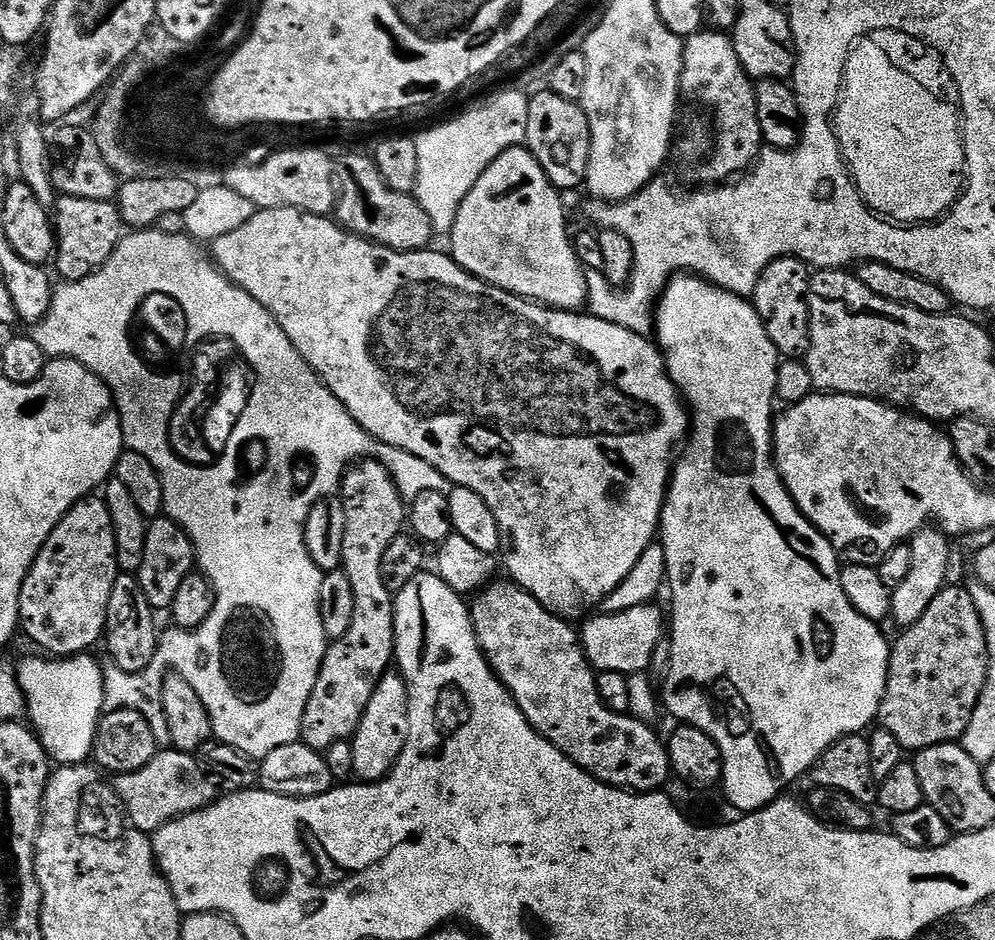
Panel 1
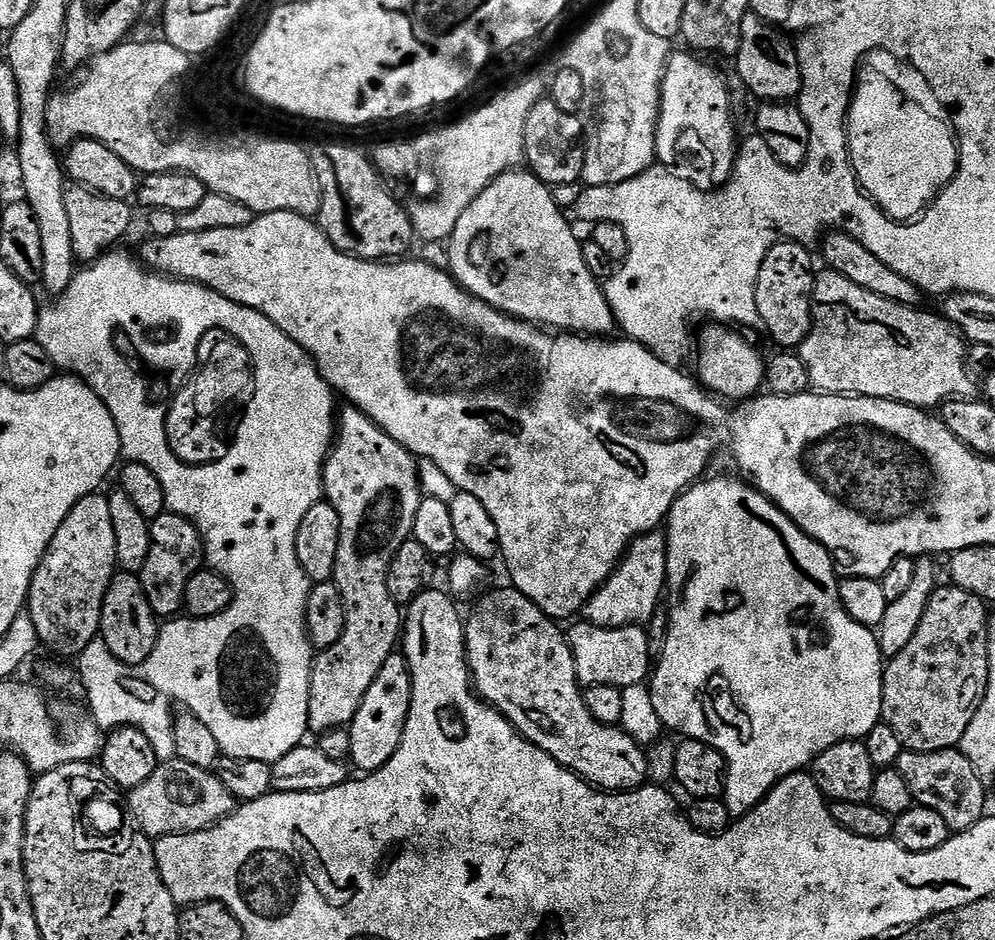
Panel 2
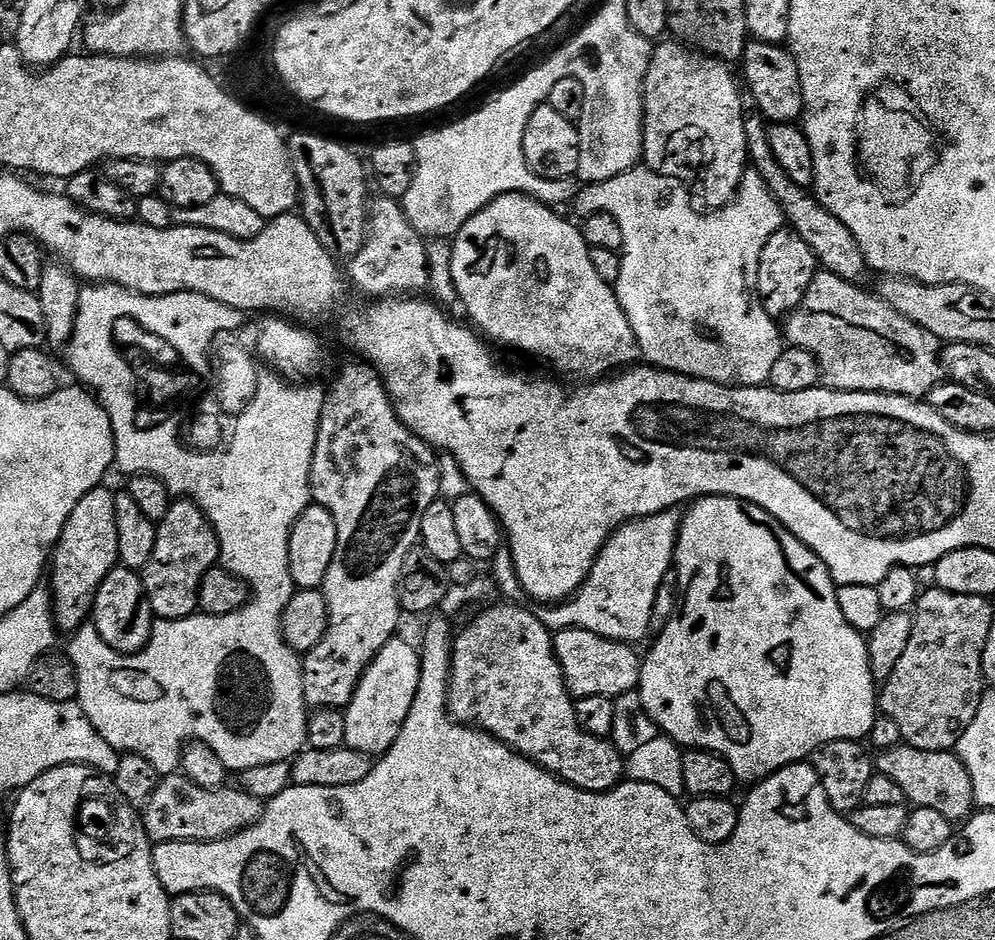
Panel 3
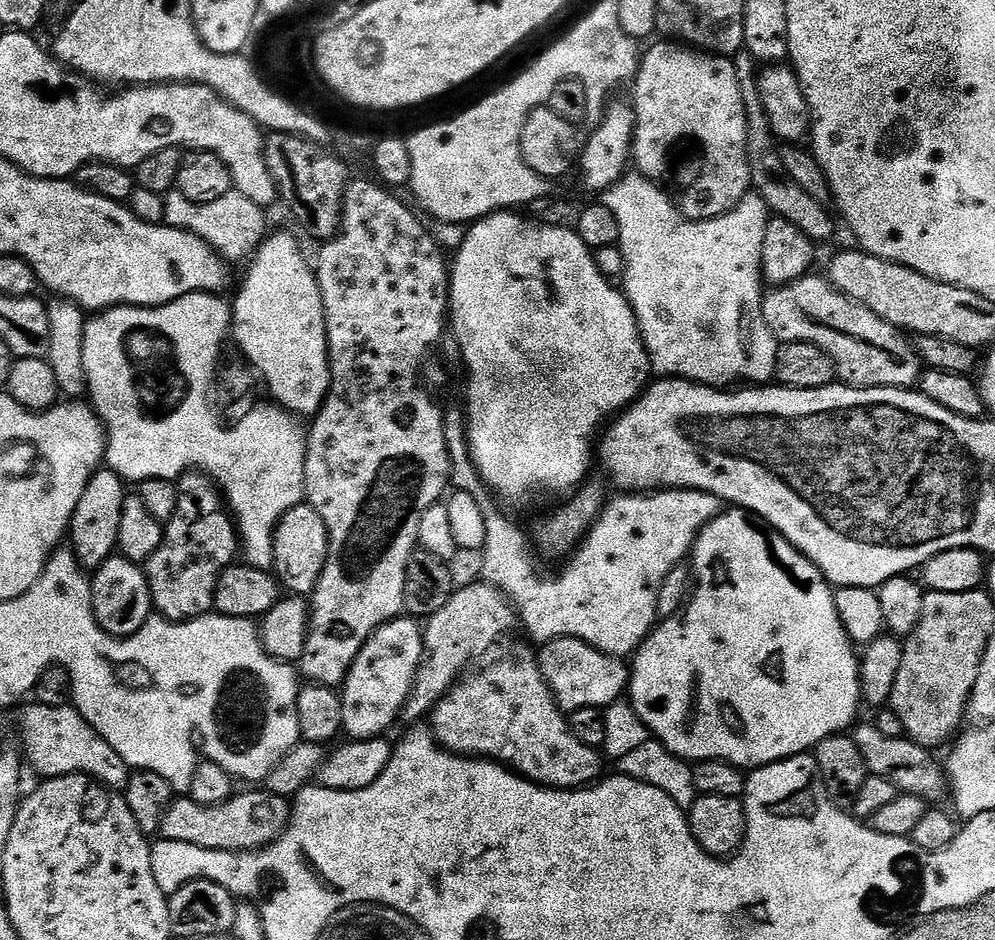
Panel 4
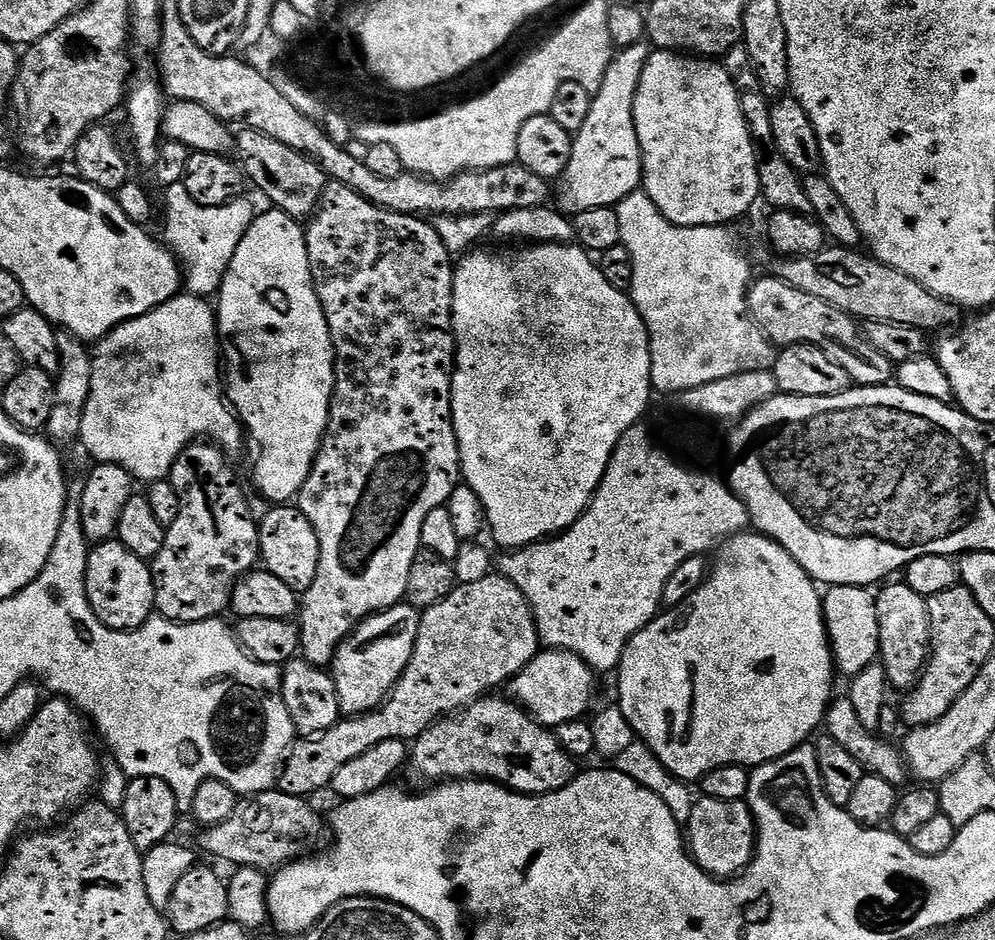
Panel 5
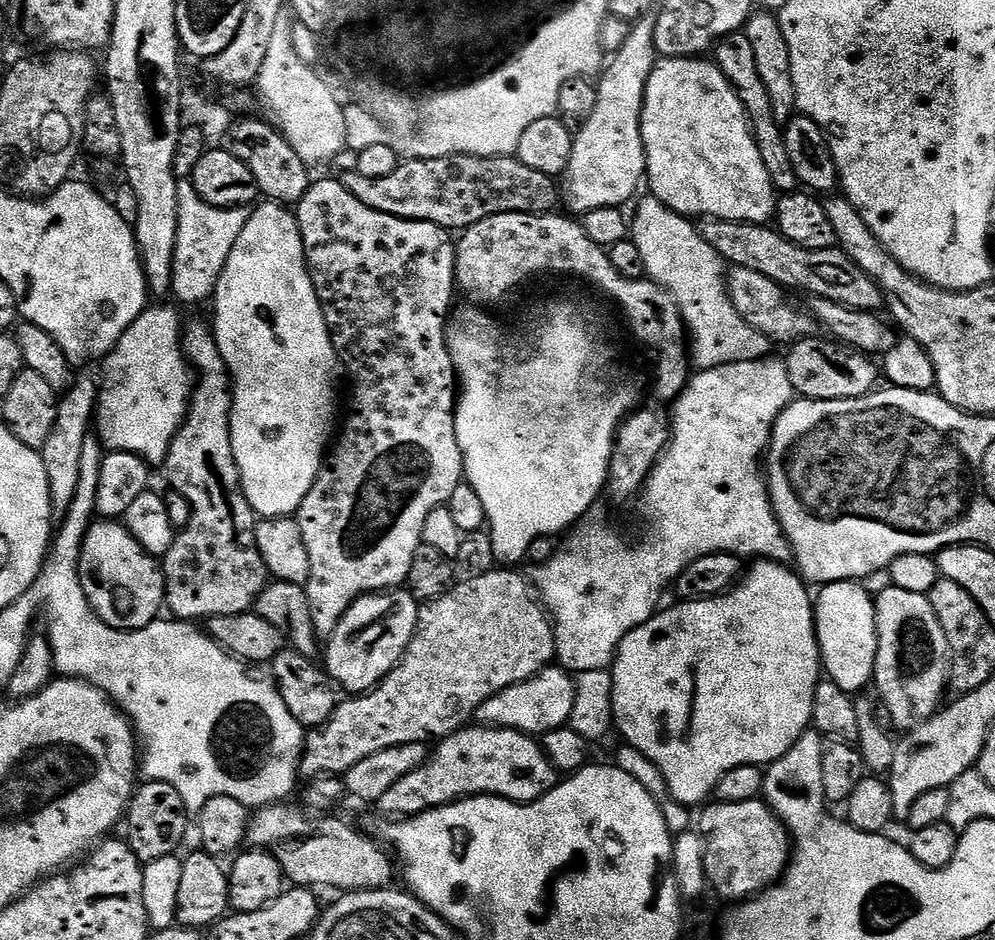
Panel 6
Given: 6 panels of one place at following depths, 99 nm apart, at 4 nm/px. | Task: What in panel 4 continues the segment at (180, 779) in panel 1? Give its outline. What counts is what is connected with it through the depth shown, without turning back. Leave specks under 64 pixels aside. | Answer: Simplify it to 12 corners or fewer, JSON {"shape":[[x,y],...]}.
{"shape":[[267,790],[218,806],[173,799],[159,835],[206,850],[255,852],[288,826]]}

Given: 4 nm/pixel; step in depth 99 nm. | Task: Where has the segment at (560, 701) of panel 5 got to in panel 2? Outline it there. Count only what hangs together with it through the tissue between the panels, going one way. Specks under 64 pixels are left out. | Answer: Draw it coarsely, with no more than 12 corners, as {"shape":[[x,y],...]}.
{"shape":[[640,624],[567,629],[584,688],[649,679],[654,657]]}

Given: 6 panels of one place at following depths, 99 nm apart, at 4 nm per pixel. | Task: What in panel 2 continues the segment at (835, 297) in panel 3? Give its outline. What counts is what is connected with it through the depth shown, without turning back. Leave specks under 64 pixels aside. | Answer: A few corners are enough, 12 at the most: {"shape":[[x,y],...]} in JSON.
{"shape":[[824,270],[812,388],[936,410],[972,398],[943,315]]}

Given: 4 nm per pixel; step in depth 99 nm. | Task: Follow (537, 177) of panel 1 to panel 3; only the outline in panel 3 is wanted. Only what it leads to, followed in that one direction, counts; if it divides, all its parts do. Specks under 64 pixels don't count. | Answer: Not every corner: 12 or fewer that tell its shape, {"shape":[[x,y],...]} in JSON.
{"shape":[[506,194],[452,284],[493,345],[604,378],[641,359],[583,231]]}

